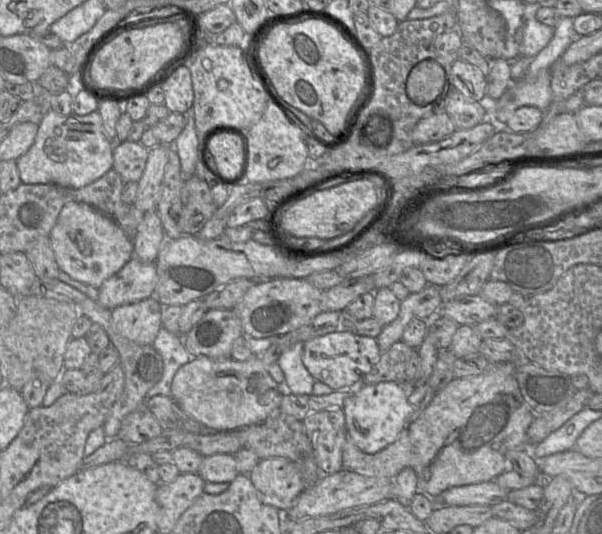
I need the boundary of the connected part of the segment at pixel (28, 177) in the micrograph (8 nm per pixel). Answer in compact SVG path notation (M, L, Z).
M49 110L38 125L34 143L25 154L16 160L21 183L57 184L80 189L98 180L113 168L113 147L114 141L106 136L102 118L97 110L84 116L74 113L61 115Z

